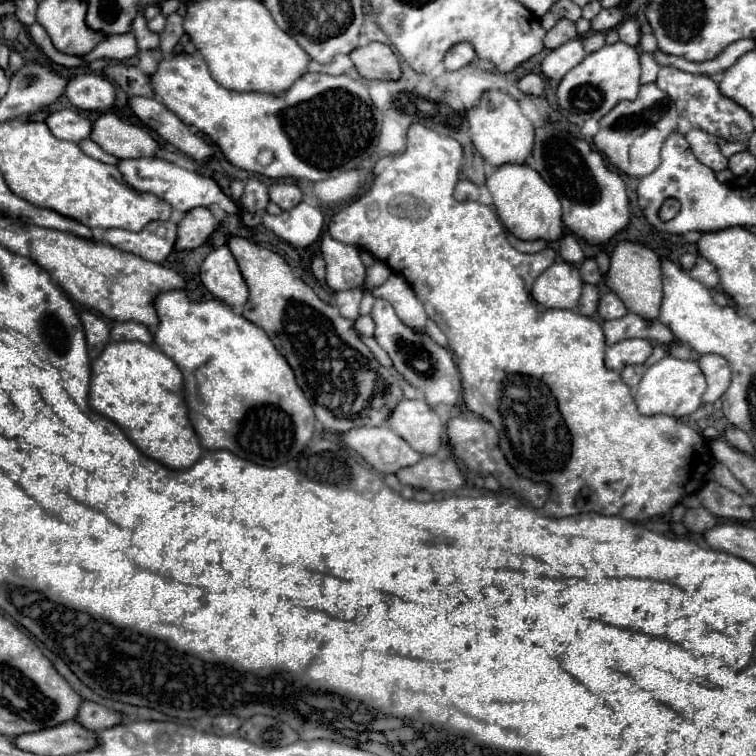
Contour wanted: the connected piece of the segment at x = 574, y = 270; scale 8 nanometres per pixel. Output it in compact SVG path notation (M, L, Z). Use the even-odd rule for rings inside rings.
M556 261L532 285L532 297L548 309L576 309L582 293L580 271L574 263Z

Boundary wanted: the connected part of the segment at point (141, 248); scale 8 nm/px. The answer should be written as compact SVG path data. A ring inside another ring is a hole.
M152 221L142 231L108 229L104 233L104 241L118 247L118 249L134 253L146 261L160 263L174 251L176 223Z

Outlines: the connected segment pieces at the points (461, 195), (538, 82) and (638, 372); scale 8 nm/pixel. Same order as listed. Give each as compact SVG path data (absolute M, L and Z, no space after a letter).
M468 179L460 181L460 183L456 185L456 189L454 189L454 199L458 199L458 201L466 201L466 199L478 201L478 197L480 197L480 187L474 185L474 183L468 181Z
M526 73L520 81L518 81L518 89L522 93L530 93L530 95L542 95L544 93L544 77L538 73Z
M630 365L630 367L624 367L624 369L620 371L620 375L622 375L622 381L624 381L626 385L636 387L636 385L640 383L644 371L646 371L644 365Z

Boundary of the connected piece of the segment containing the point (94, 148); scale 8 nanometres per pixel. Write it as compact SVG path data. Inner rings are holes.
M84 139L82 143L80 143L80 149L86 153L86 155L90 155L90 157L94 157L94 159L98 159L98 161L102 161L102 163L110 163L110 165L118 165L118 157L114 157L114 155L110 155L110 153L106 153L106 151L102 151L92 139Z

